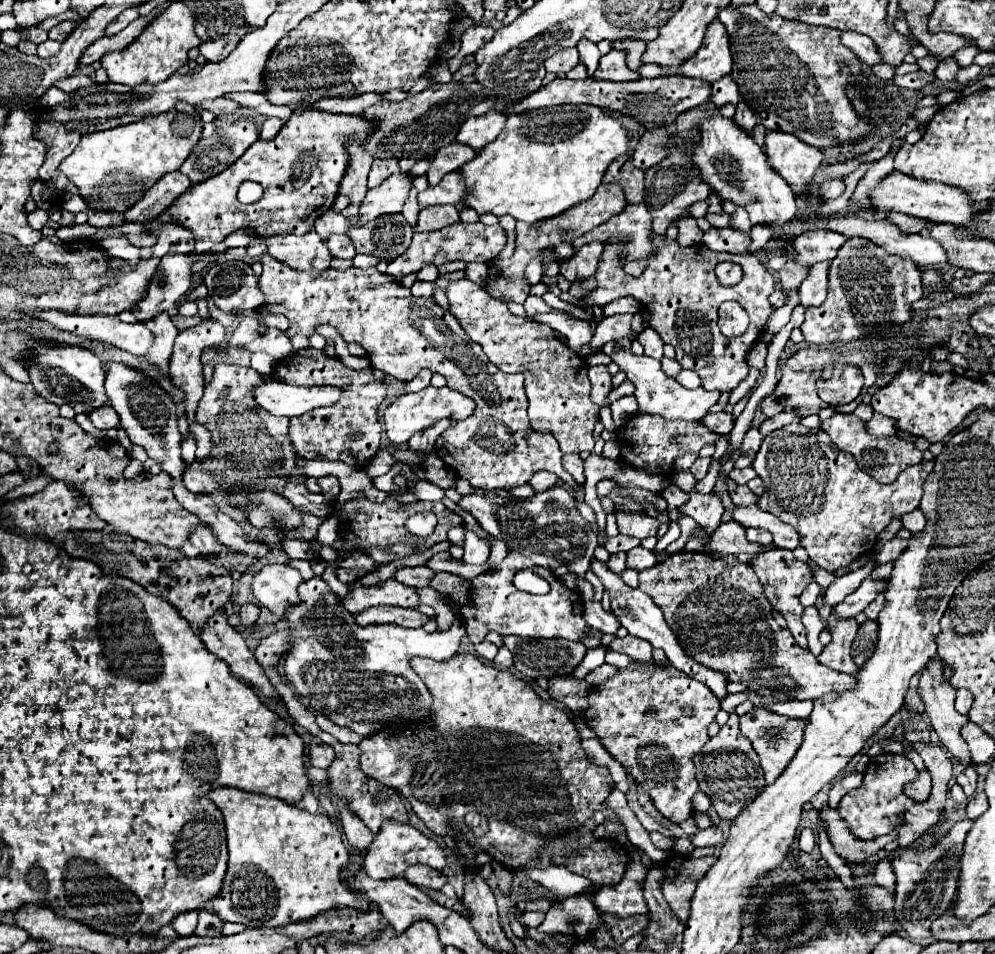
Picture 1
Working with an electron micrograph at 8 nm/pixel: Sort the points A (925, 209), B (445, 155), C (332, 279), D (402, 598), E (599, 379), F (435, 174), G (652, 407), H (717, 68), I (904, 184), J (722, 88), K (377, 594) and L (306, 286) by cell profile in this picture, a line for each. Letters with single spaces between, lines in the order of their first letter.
A I
B F
C L
D K
E
G
H
J

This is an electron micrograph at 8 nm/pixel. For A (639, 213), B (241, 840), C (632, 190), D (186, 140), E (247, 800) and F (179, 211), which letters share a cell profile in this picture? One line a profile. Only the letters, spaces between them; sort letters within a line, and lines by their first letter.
A
B E
C
D
F

